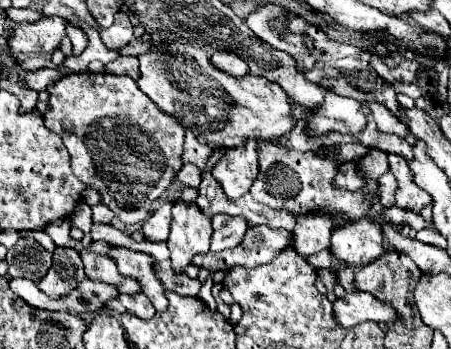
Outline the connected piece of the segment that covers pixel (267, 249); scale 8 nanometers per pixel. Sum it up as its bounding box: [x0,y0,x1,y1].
[232,225,292,267]

